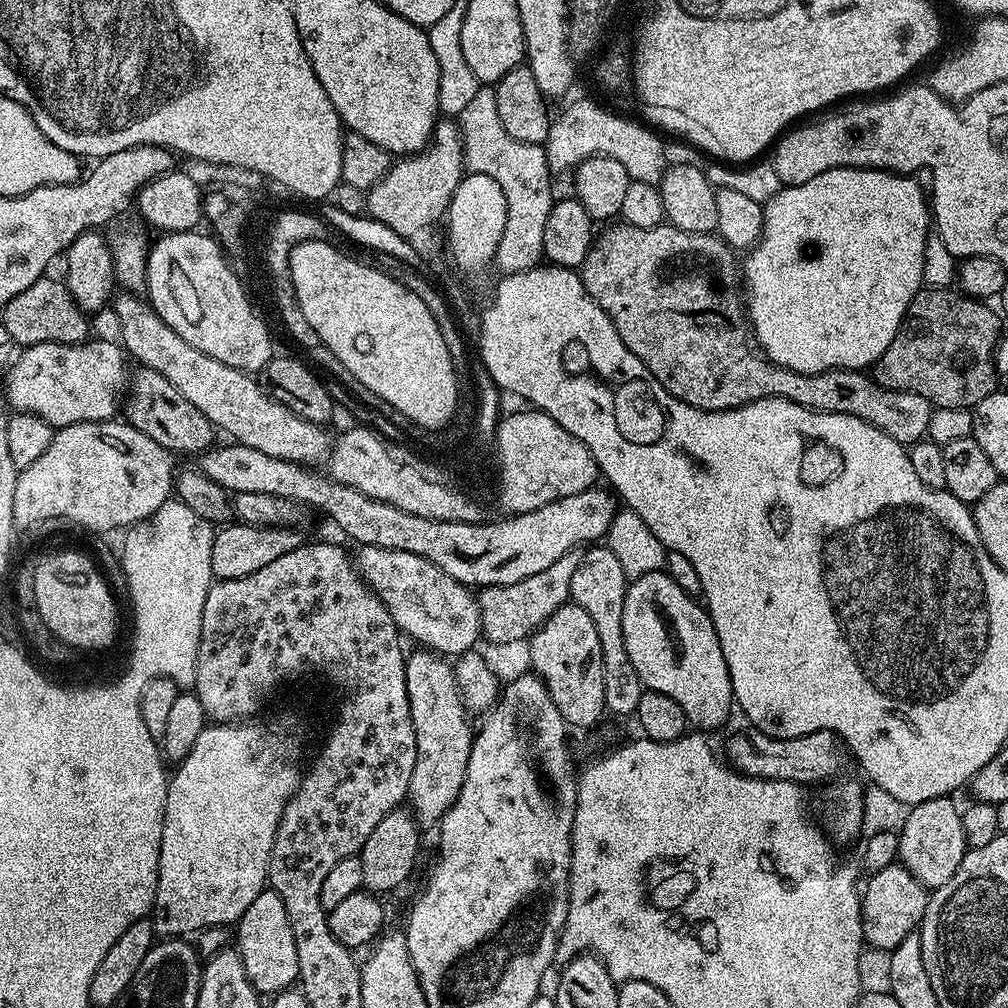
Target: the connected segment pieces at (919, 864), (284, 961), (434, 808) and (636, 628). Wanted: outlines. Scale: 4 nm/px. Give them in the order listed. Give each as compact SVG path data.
M939 796L921 804L911 805L906 822L898 831L899 863L904 865L918 883L929 890L946 886L950 878L954 878L954 870L962 862L966 851L962 834L961 809L956 808L955 799Z
M266 890L250 902L250 910L242 914L238 921L240 928L240 944L238 951L242 958L242 966L246 966L246 974L250 982L261 994L275 994L285 991L294 978L299 977L298 950L292 945L294 934L290 930L290 922L286 920L286 906L282 906L282 898L271 890Z
M418 648L415 650L416 652L410 652L405 659L407 697L410 698L411 724L414 726L415 734L415 764L414 770L411 772L410 786L408 787L408 795L406 798L409 807L413 810L417 823L427 828L430 824L434 826L439 823L441 817L448 812L450 806L457 800L457 796L461 792L462 782L465 780L466 766L469 762L470 750L472 749L474 730L473 728L470 728L470 724L466 716L468 715L468 709L464 705L464 699L460 694L460 688L457 686L457 678L453 665L445 657L442 657L430 650L424 648Z
M664 570L646 573L628 585L626 602L622 606L622 638L626 638L626 654L638 670L638 678L649 692L670 694L686 714L689 725L700 730L720 728L734 712L734 697L730 670L718 642L714 624L708 618L707 607L701 606L690 593L675 584Z

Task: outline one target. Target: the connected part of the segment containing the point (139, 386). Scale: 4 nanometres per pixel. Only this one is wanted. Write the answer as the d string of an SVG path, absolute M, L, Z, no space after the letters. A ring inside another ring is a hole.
M141 367L139 371L140 373L136 376L136 396L130 397L129 400L127 397L123 401L123 419L133 424L138 430L142 430L142 434L154 438L158 446L174 454L181 454L180 452L203 454L213 447L214 429L212 423L206 418L206 414L202 414L202 410L198 410L198 406L188 401L175 386L170 386L170 382L162 378L162 374L145 367Z

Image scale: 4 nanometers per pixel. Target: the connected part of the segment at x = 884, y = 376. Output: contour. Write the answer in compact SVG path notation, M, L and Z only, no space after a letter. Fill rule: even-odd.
M951 287L921 288L906 310L898 334L894 334L894 342L886 346L882 358L878 358L871 369L872 379L890 390L922 394L922 398L929 400L936 408L975 408L982 398L998 388L996 346L1002 335L1002 320L995 307L987 308L984 304L987 303L983 299L965 296Z

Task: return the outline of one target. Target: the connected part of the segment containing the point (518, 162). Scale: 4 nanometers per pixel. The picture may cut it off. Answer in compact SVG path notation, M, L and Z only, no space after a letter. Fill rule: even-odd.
M482 86L473 100L456 118L460 125L464 148L464 163L468 172L487 174L493 178L506 195L506 223L495 251L494 264L503 275L522 273L520 264L541 265L544 255L542 246L546 220L554 203L552 173L543 145L518 142L511 138L498 119L496 92L493 87Z

